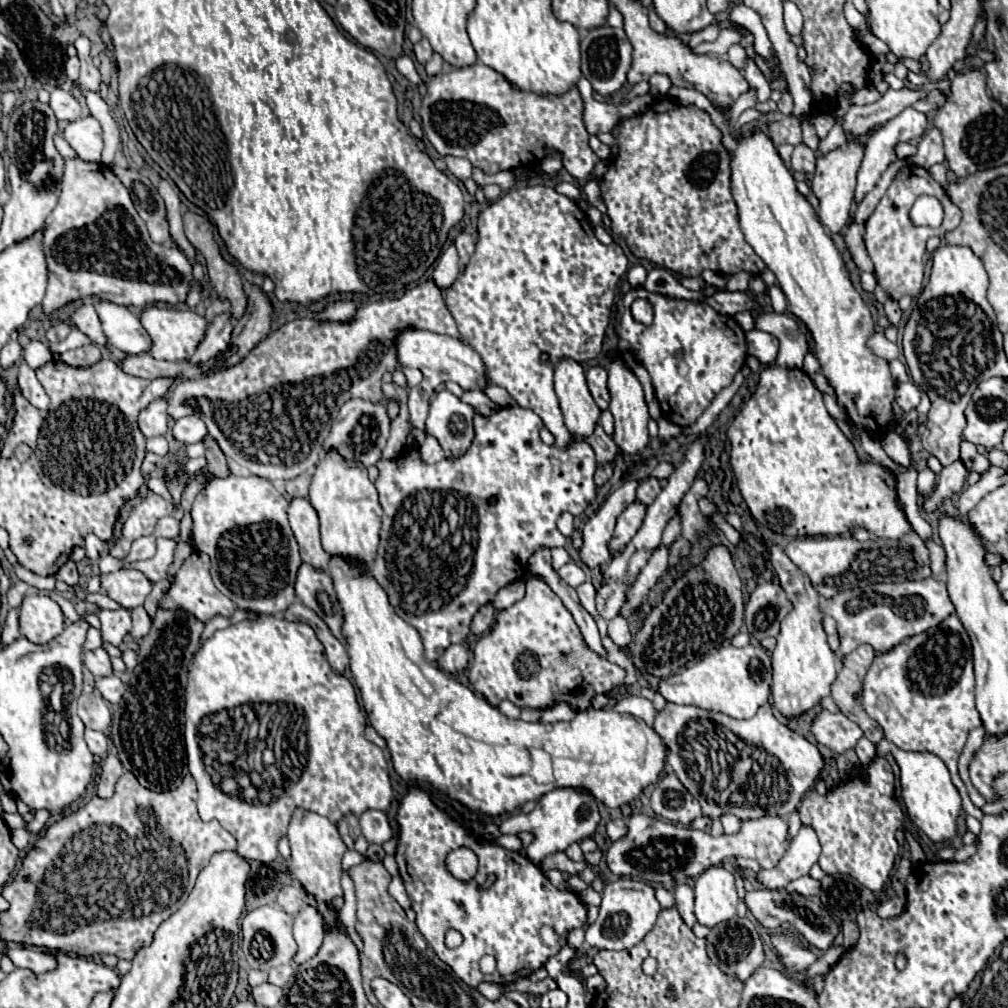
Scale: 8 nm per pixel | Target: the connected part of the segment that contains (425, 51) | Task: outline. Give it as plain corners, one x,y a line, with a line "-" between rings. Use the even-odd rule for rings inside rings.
422,38
418,44
414,44
414,54
416,54
416,58
418,58
420,64
426,64
430,60
432,48
430,48
430,44
428,44
426,38

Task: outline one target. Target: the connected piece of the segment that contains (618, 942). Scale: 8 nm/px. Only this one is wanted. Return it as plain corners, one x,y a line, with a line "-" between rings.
618,878
608,882
602,892
600,914
594,924
586,930
586,944
598,950
626,950
638,944
656,924
660,904
654,896
654,888
646,882
636,882
632,878

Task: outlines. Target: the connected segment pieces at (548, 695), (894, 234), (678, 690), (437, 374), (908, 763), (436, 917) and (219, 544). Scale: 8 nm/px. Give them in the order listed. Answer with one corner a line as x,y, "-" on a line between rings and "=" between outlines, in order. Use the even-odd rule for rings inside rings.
528,580
526,596
498,614
494,628
476,642
474,658
468,666
468,680
472,688
482,694
492,706
498,706
502,700
510,700
520,708
548,708
556,702
568,702
576,712
586,710
596,694
618,686
624,674
626,672
620,666
598,658
586,646
572,614
542,580
=
908,164
898,170
898,174
894,176
884,198
878,202
874,214
866,220
864,244
866,244
868,256
874,262
874,278
894,302
898,302
902,296
916,298
920,294
920,286
924,280
922,256
926,252
926,240
930,236
940,234
940,230
936,230
936,228
916,226
910,220
910,210
912,210
916,198
924,196
924,194
934,196
942,202
942,206
944,206
944,222
942,224
952,222
952,230
954,230
960,224
962,212
958,210
958,206
954,206
950,202
946,190
936,180
932,180
932,176
926,170
922,170
920,166
914,166
914,164
=
748,644
744,648
722,646
716,654
706,656
698,664
674,674
658,684
658,694
672,704
692,704
704,710
728,714
732,718
752,718
760,706
768,704
772,682
772,660
762,646
=
408,330
400,334
398,338
398,362
404,368
418,368
424,374
424,382
410,388
408,394
408,410
410,410
410,424
412,428
426,430
426,418
428,418
428,398
432,396
434,388
444,384
446,380
452,380
460,384
462,390
484,390
488,388
488,378
486,378
486,364
482,362
482,356
468,344
464,344
458,338
452,336
440,336
428,330
=
886,738
878,742
880,750
888,746
898,766
900,766
900,782
902,782
902,798
906,804
906,812
910,820
932,840
932,842
950,842
958,836
958,818
962,816
962,798
956,786
950,780
950,772
946,764
928,752
906,752
888,742
=
422,788
408,790
400,802
396,820
400,820
402,834
402,842
398,836
396,862
406,892
412,900
416,922
420,918
420,932
434,948
438,958
446,962
468,986
476,988
480,982
510,984
520,978
528,978
566,944
568,934
574,928
588,928
588,910
578,892
568,888
558,890
540,870
540,866
536,866
526,854
512,852
494,844
492,840
472,836
464,826
452,820
446,810
438,810
-
462,846
470,848
478,856
478,872
468,882
454,878
446,870
448,852
-
490,874
496,876
490,890
478,890
478,884
-
544,924
554,926
560,934
556,948
546,948
540,942
538,930
-
450,928
458,930
464,938
458,948
448,948
444,944
444,934
-
484,954
492,954
496,958
494,974
480,972
478,964
=
232,474
228,478
214,478
194,500
194,544
200,552
210,556
210,574
216,588
226,594
240,610
256,614
282,614
296,598
294,582
302,560
298,554
296,538
286,518
288,504
290,502
286,500
286,496
282,496
266,478
240,478

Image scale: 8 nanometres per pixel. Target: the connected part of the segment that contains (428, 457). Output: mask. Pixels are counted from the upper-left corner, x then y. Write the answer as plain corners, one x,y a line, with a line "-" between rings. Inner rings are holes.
429,435
426,436
424,443
419,450
420,456
424,462
436,462
436,460
442,460
442,458
444,458
438,440

